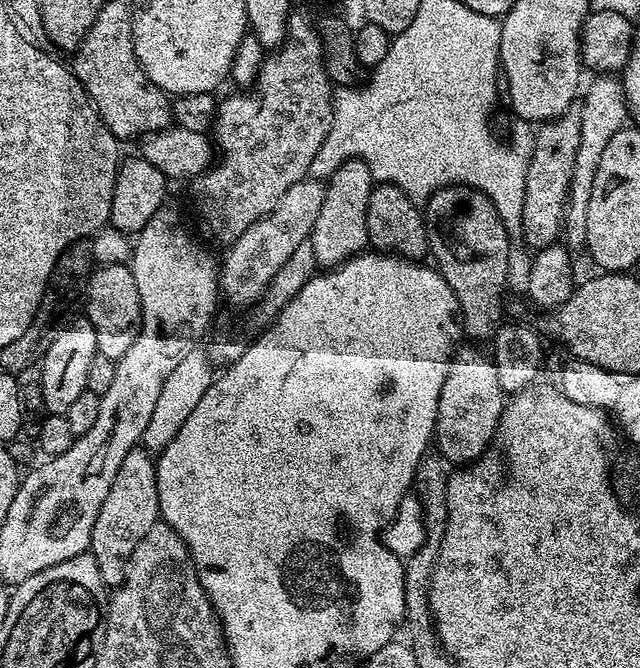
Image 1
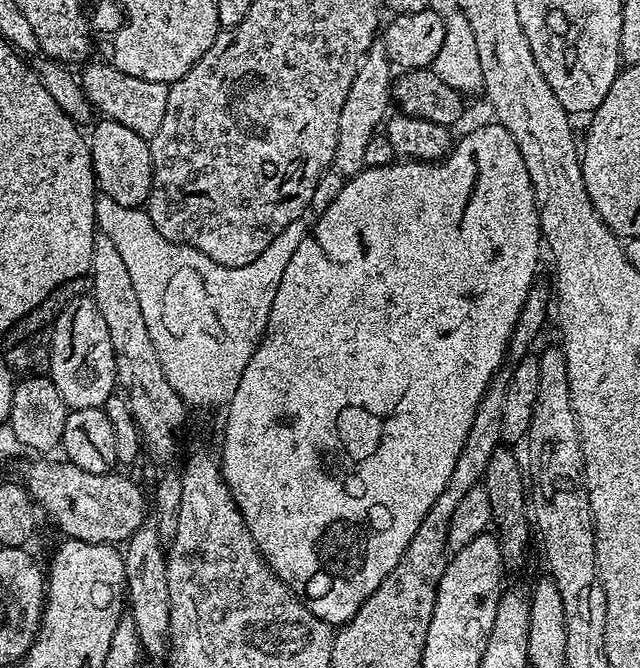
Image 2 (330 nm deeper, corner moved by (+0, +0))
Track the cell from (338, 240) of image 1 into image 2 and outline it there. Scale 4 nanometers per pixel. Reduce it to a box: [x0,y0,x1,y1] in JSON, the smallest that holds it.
[332,43,393,176]

